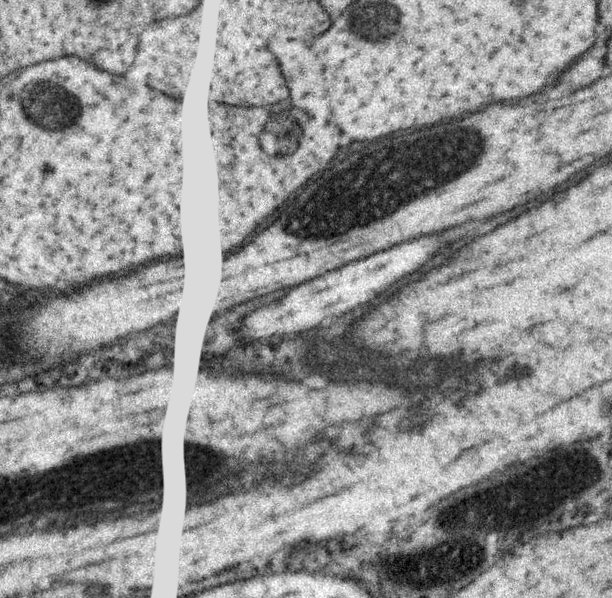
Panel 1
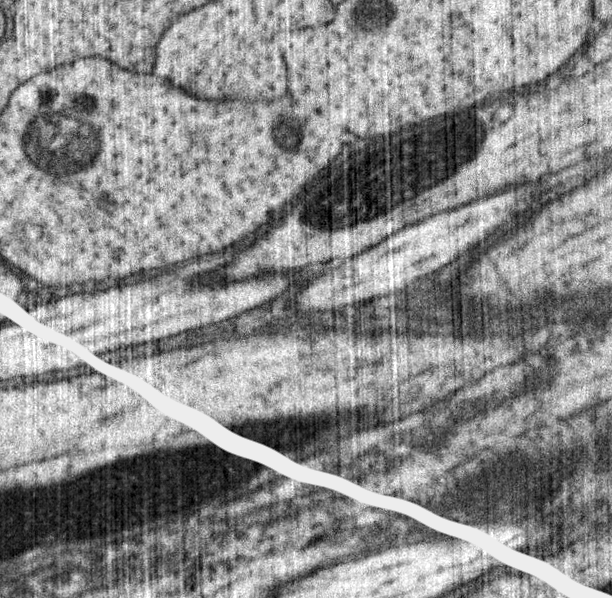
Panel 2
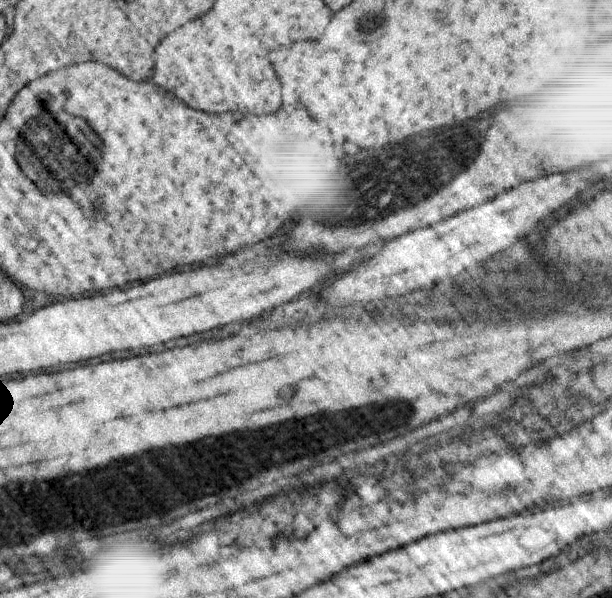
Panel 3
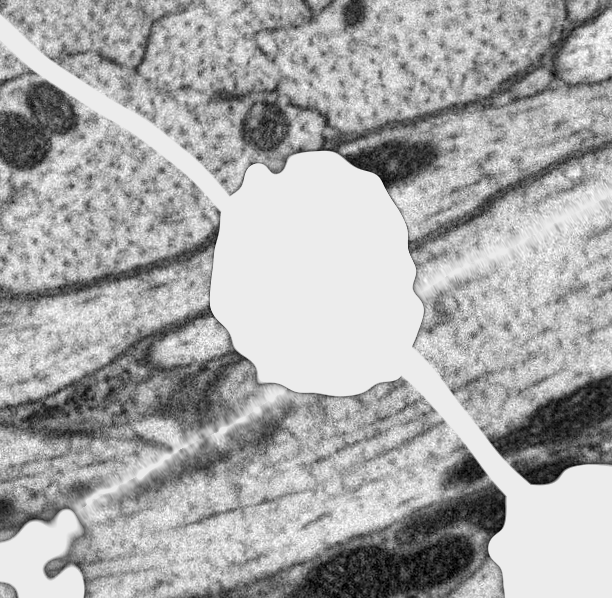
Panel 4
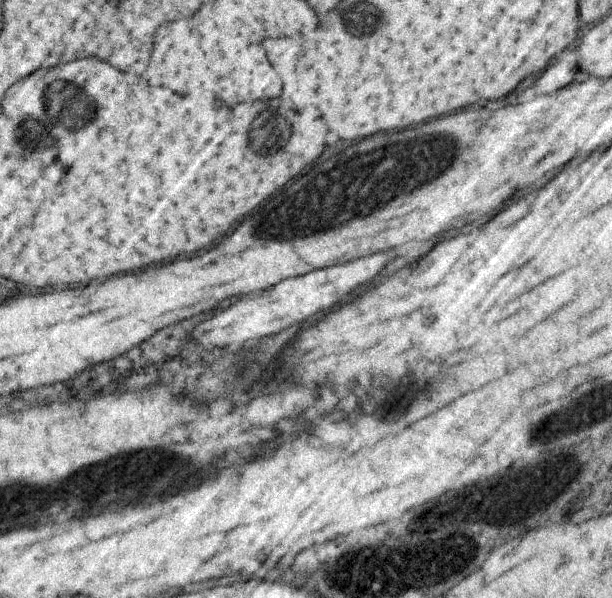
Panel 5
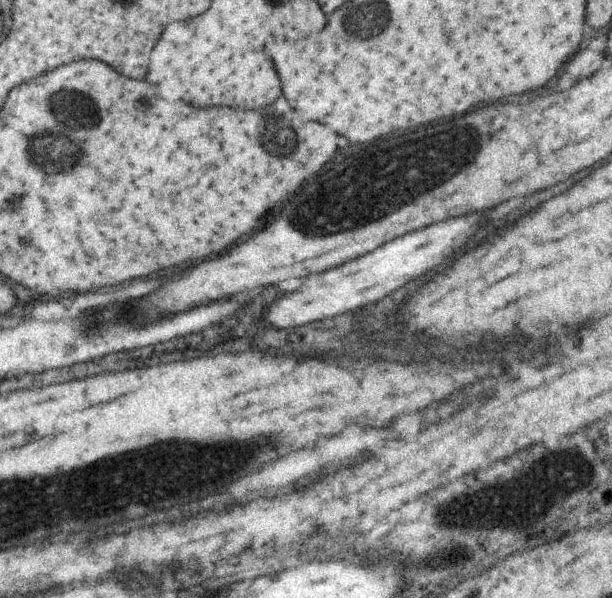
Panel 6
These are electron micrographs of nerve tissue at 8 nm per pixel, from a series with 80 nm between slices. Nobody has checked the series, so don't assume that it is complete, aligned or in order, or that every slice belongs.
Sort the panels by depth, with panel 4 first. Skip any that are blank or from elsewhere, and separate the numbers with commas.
4, 5, 1, 6, 2, 3

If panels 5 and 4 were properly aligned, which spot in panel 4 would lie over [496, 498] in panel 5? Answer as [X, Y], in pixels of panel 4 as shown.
[494, 503]

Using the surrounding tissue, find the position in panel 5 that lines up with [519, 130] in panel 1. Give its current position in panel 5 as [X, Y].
[507, 128]

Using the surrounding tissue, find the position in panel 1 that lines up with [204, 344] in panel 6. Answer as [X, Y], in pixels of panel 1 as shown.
[217, 346]

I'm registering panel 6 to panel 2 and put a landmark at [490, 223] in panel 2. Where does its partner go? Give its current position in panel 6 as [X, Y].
[486, 230]

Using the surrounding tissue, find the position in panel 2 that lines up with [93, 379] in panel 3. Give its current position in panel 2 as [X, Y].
[91, 383]

